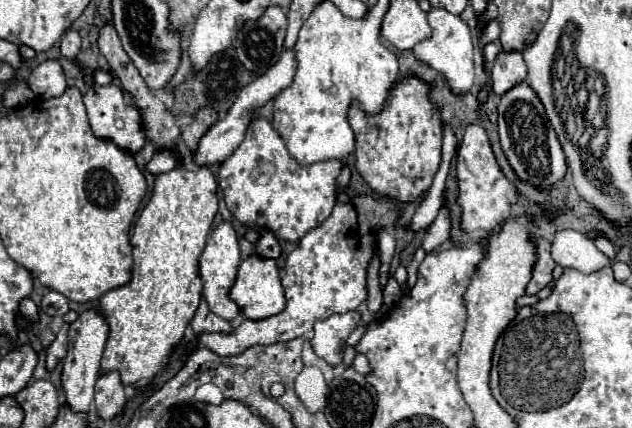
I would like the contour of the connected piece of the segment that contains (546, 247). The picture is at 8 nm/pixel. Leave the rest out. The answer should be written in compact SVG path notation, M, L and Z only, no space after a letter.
M535 237L533 241L537 243L539 259L537 259L535 267L533 267L533 279L527 285L527 295L537 295L545 285L549 285L553 281L553 269L557 265L551 259L551 245L541 237Z

